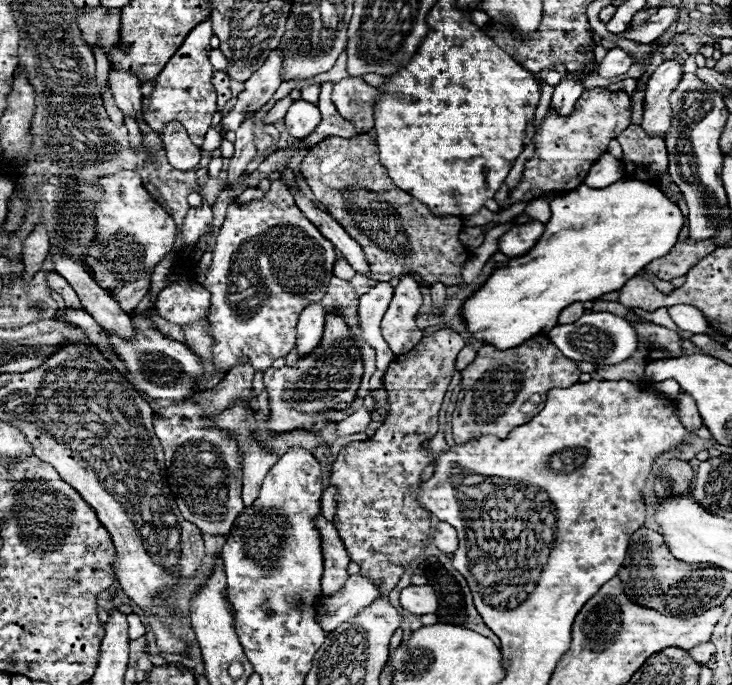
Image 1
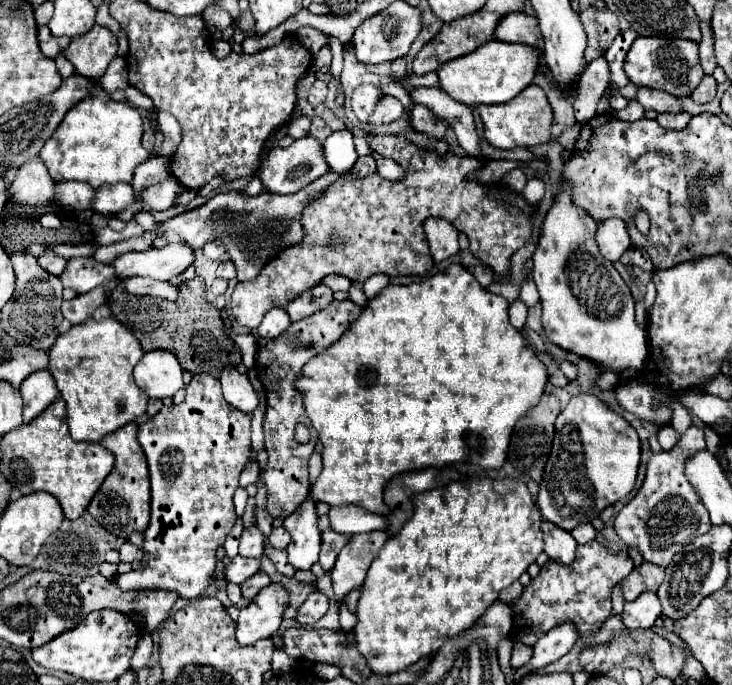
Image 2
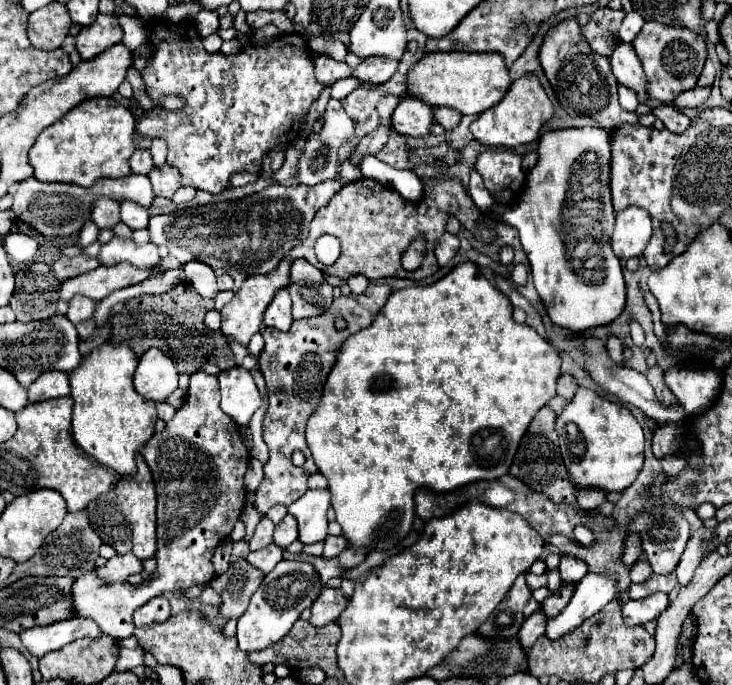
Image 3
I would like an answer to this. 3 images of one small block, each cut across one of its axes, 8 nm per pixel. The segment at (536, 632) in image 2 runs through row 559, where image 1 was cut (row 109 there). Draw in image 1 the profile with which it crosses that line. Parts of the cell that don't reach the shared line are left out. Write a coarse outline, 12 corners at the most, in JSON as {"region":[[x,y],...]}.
{"region":[[624,92],[548,112],[510,202],[578,188],[630,124]]}

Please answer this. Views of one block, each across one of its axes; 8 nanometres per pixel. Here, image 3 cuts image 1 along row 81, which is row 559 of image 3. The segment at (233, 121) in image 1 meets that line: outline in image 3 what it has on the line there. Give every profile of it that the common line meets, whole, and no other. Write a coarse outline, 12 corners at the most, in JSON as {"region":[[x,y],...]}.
{"region":[[272,542],[246,558],[254,568],[268,572],[282,560],[284,548]]}

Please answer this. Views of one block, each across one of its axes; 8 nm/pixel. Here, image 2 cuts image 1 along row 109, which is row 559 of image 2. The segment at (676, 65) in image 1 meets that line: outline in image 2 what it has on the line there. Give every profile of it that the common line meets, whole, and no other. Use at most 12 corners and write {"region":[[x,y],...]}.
{"region":[[690,426],[670,452],[648,460],[644,486],[614,530],[646,562],[668,566],[674,544],[710,528],[684,476],[702,450]]}

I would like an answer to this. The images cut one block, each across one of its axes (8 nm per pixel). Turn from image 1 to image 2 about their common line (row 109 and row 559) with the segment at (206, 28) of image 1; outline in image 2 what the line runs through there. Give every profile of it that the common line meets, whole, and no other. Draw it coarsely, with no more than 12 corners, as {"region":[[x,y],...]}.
{"region":[[210,374],[138,428],[152,516],[122,590],[210,586],[250,416]]}

